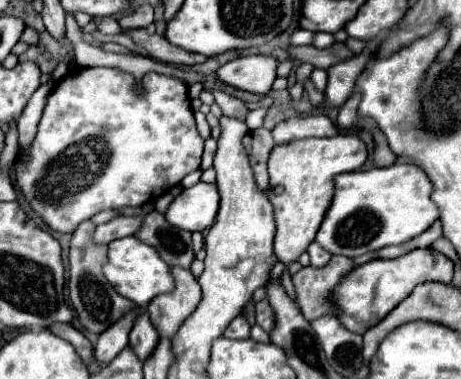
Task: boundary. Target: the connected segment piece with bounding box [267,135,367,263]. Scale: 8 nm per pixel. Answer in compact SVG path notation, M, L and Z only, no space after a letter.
M337 135L329 139L297 139L275 145L269 155L269 191L267 197L275 209L275 255L283 263L293 263L315 239L315 233L333 201L335 175L357 171L367 161L367 145L355 135Z

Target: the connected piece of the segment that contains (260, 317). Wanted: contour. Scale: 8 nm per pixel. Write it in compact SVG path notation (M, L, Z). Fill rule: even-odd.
M267 299L255 303L255 317L257 317L257 323L259 323L267 333L271 333L271 329L275 327L275 311L273 311L273 307L269 305Z

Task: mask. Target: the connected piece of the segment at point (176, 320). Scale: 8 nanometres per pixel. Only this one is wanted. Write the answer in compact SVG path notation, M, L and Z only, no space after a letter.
M175 267L173 277L175 291L169 295L157 295L157 299L147 305L155 331L167 339L173 339L181 323L197 309L201 301L201 287L191 271L181 271L181 267Z

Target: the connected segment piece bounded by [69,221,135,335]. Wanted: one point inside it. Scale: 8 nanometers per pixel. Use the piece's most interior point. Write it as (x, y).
(92, 296)

